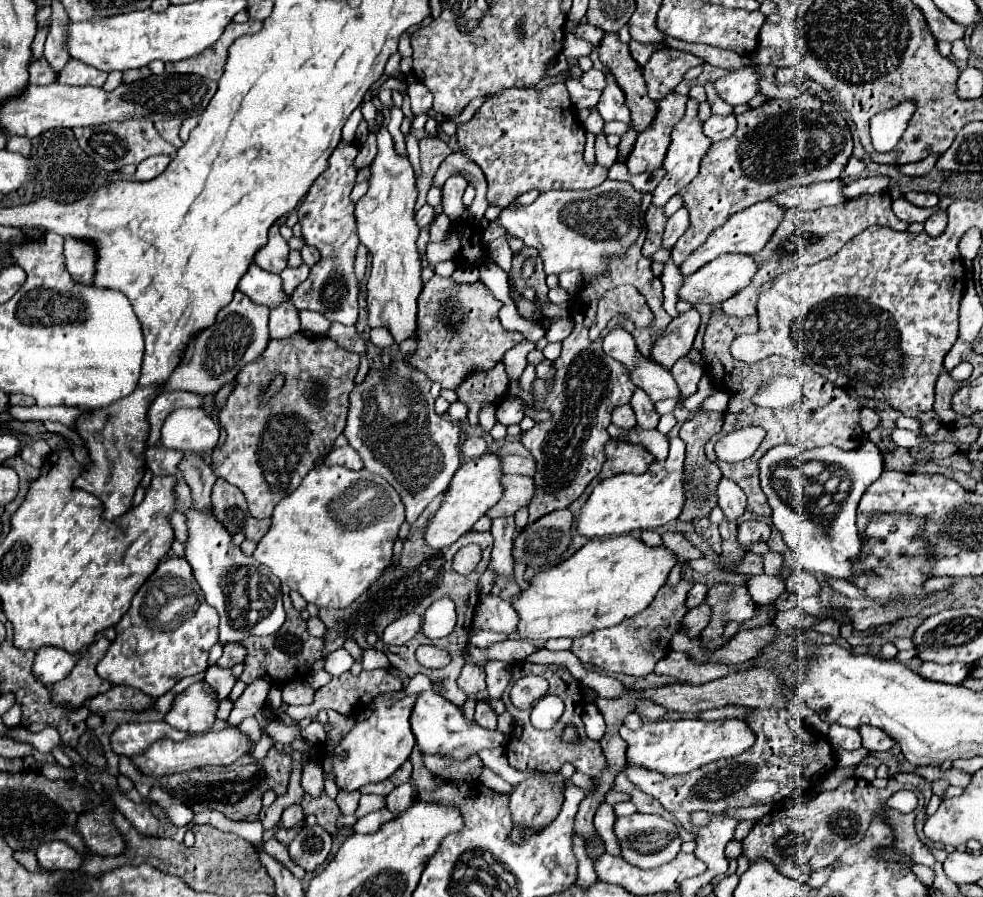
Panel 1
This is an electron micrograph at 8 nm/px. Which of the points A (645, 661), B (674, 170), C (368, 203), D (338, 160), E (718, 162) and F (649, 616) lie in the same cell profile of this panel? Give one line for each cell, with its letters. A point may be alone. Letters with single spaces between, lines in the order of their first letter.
A F
B
C
D
E

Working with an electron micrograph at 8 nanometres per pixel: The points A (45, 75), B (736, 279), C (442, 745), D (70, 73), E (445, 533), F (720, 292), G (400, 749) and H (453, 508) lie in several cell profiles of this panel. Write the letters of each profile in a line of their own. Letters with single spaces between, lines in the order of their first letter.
A
B F
C
D
E H
G

